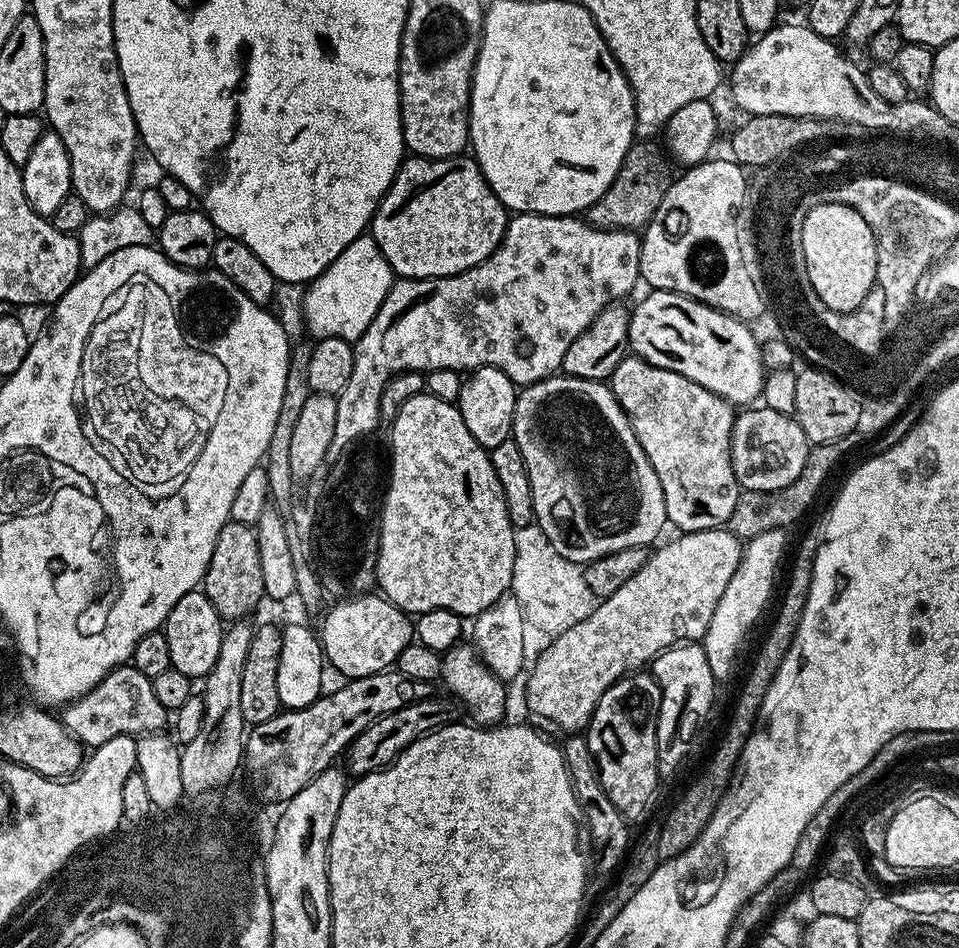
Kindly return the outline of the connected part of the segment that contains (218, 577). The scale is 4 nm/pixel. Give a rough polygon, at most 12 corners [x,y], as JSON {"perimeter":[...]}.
{"perimeter":[[229,519],[202,591],[221,621],[265,599],[253,525]]}

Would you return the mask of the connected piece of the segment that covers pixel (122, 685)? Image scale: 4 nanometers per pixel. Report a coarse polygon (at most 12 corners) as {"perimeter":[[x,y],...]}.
{"perimeter":[[131,666],[63,712],[89,749],[161,731],[168,709]]}

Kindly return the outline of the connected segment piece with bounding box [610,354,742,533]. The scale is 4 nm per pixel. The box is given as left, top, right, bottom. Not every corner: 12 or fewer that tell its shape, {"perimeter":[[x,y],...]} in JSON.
{"perimeter":[[631,354],[610,387],[681,533],[742,491],[733,405]]}

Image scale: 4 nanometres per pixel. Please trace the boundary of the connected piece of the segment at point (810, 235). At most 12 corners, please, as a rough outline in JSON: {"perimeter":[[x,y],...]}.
{"perimeter":[[850,206],[800,222],[808,286],[854,313],[876,284],[876,239]]}

